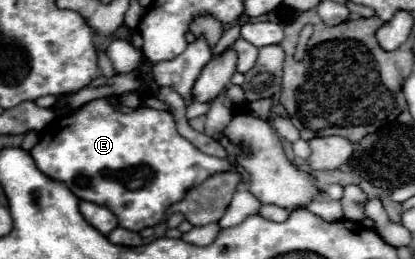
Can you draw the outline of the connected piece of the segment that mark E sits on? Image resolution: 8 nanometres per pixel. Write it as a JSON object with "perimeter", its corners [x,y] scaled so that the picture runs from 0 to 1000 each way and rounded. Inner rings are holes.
{"perimeter":[[[229,382],[210,405],[200,405],[186,436],[161,444],[142,459],[142,514],[128,521],[128,537],[99,537],[80,575],[75,598],[89,629],[89,645],[118,676],[123,691],[157,699],[171,737],[200,768],[234,792],[263,799],[277,838],[287,846],[287,869],[311,892],[340,892],[349,876],[373,876],[393,853],[398,815],[436,776],[446,761],[446,737],[455,722],[475,722],[475,707],[489,707],[499,683],[533,668],[533,660],[566,660],[566,637],[547,614],[523,614],[508,598],[484,591],[465,552],[455,552],[446,529],[436,529],[422,498],[422,467],[402,429],[378,429],[364,413],[335,413],[316,436],[292,436],[272,405],[263,405],[263,382]],[[330,637],[364,637],[369,676],[364,707],[316,730],[311,699],[301,683],[301,660]]]}

